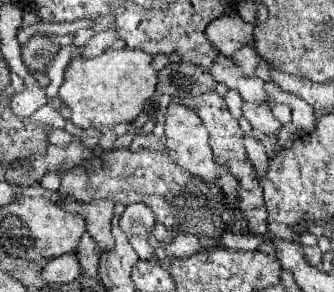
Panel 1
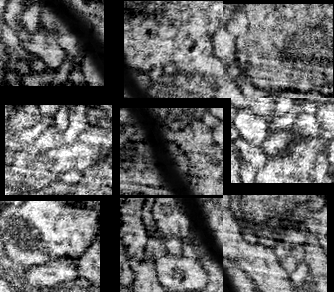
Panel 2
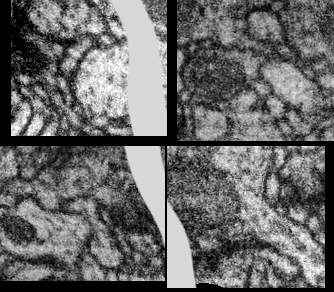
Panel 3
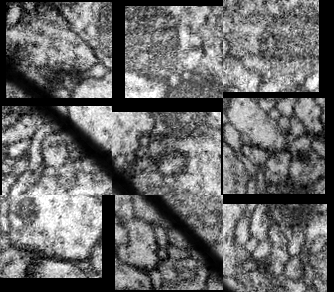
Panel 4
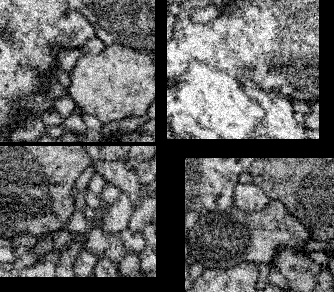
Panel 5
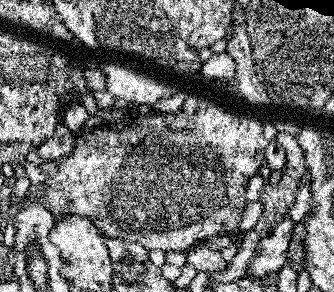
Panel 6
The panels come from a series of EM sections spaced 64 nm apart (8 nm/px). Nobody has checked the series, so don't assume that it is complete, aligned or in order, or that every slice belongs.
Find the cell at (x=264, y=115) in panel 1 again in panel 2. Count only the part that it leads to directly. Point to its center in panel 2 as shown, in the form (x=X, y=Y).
(x=251, y=129)

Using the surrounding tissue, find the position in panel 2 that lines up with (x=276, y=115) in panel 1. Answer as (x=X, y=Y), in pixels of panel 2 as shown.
(x=268, y=113)

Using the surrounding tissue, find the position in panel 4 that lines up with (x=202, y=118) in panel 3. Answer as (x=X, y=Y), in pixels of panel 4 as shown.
(x=164, y=156)

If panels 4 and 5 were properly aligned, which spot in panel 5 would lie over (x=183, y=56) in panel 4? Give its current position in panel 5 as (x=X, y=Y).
(x=199, y=193)

